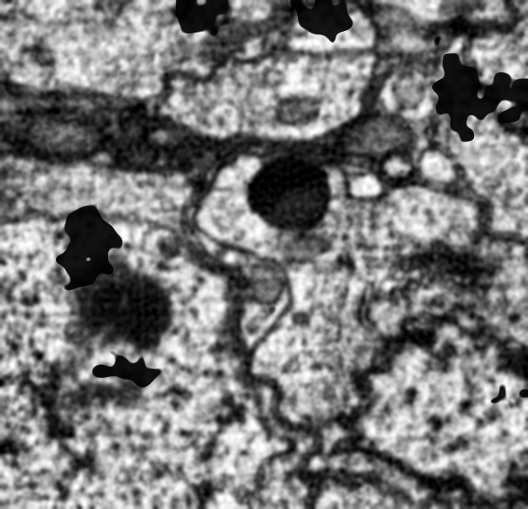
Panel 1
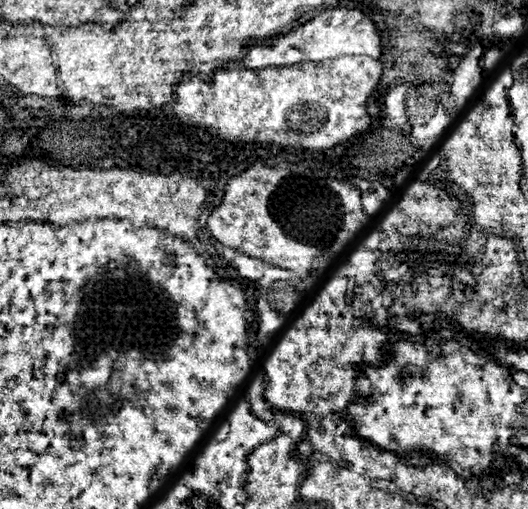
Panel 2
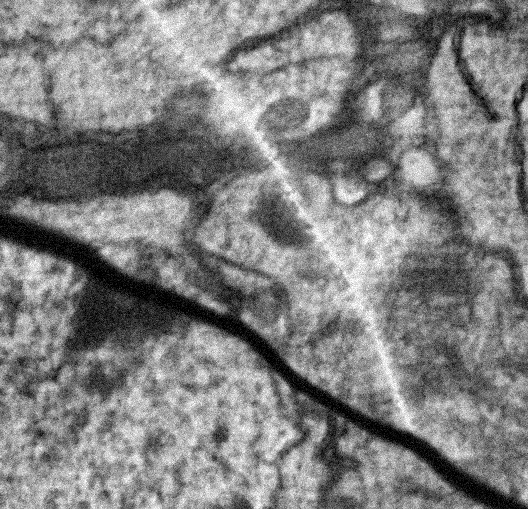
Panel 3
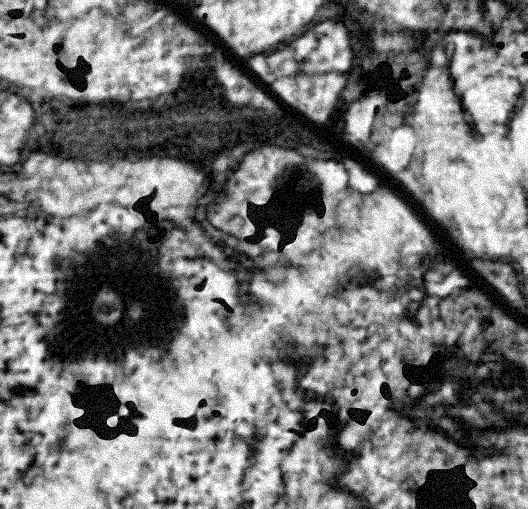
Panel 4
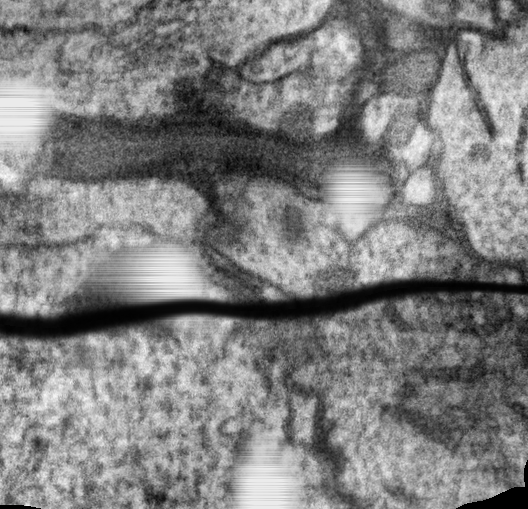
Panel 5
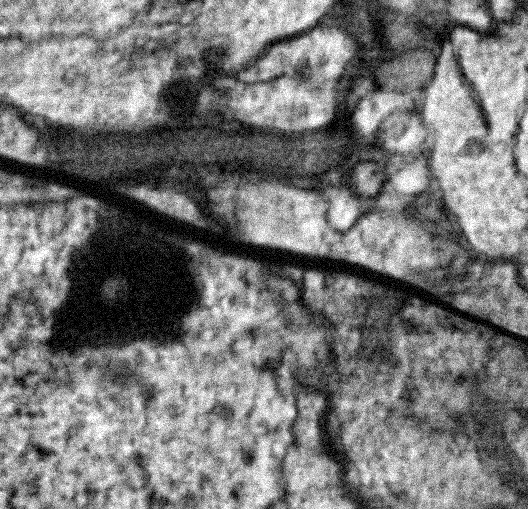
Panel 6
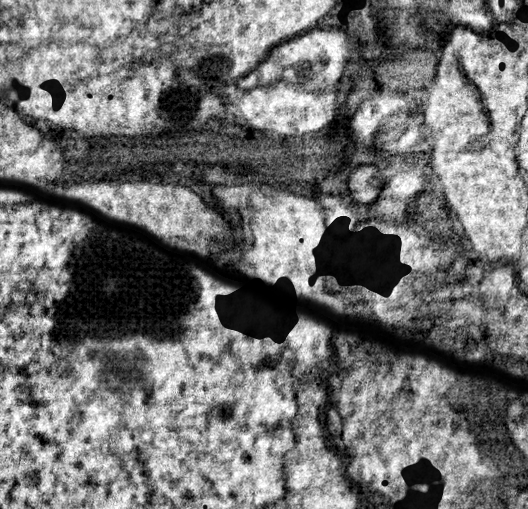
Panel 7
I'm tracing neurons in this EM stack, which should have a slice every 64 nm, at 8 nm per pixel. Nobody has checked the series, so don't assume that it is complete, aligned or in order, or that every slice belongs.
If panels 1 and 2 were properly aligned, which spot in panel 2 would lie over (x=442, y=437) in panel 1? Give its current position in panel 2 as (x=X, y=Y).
(x=432, y=428)

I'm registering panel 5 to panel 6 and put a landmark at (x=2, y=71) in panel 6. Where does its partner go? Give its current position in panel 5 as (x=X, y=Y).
(x=8, y=63)

